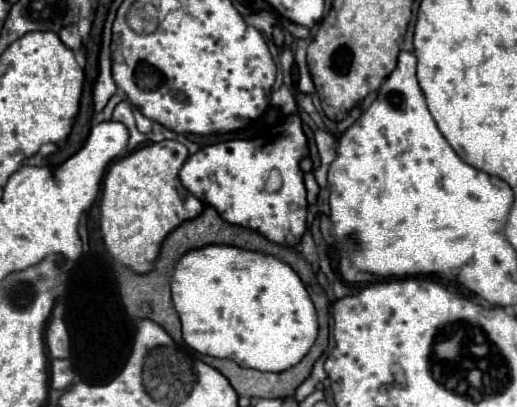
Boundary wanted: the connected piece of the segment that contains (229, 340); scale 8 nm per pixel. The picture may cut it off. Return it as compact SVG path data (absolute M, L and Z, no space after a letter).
M203 246L189 250L179 262L171 278L171 297L183 324L183 340L199 354L213 358L229 358L243 368L283 372L303 360L317 338L315 306L301 278L289 264L233 246Z

